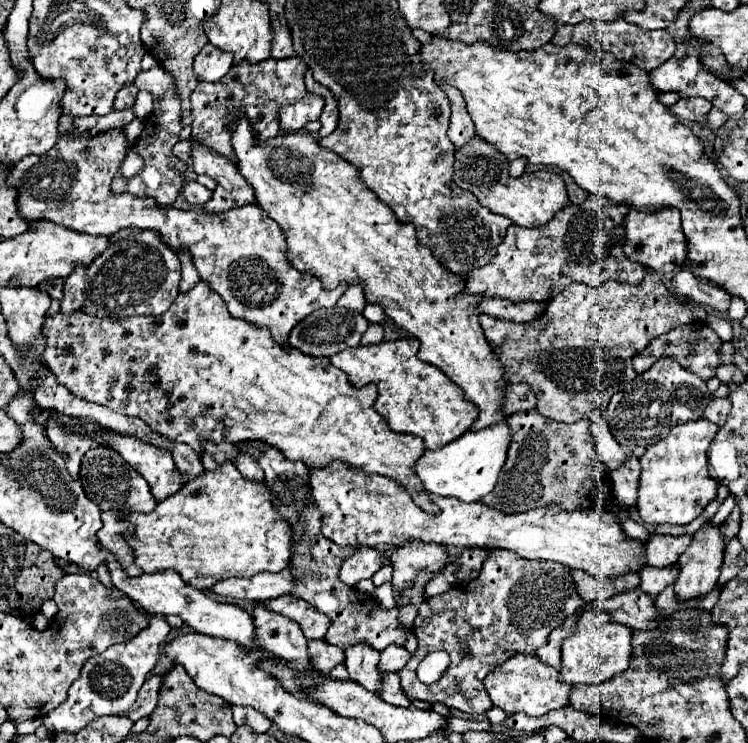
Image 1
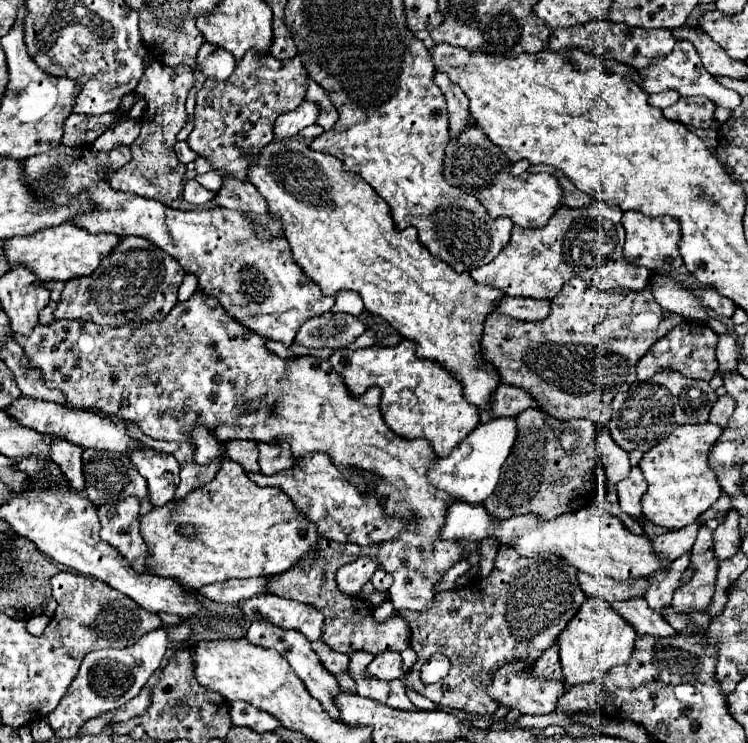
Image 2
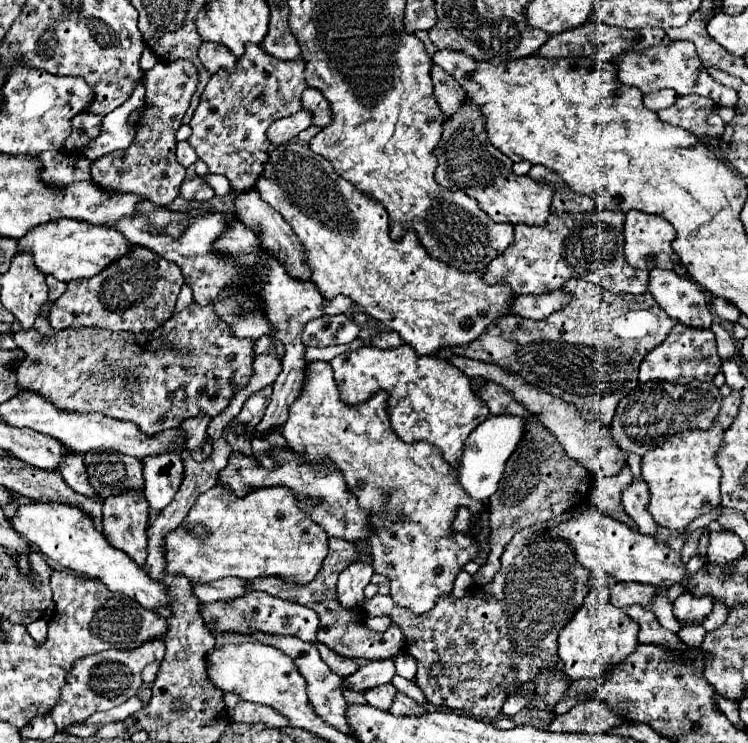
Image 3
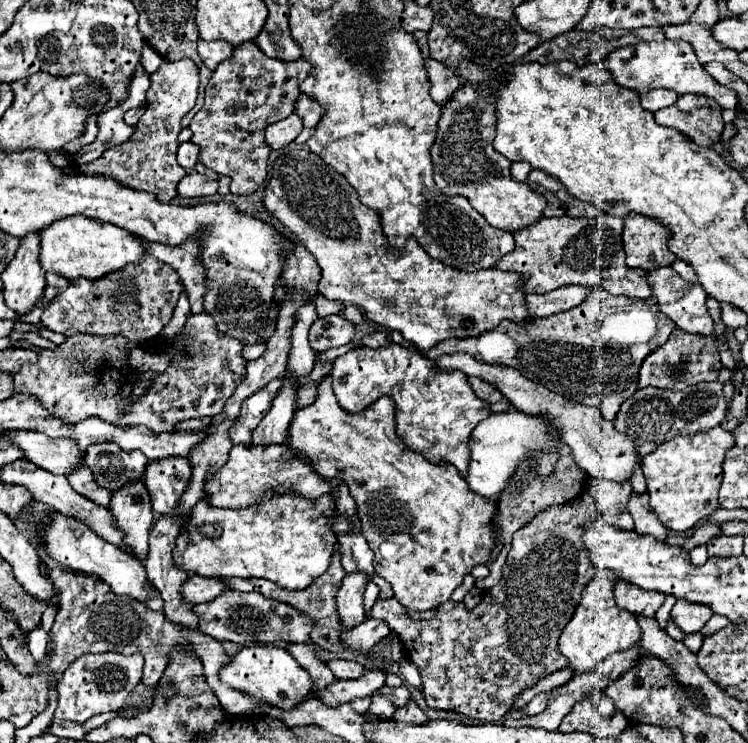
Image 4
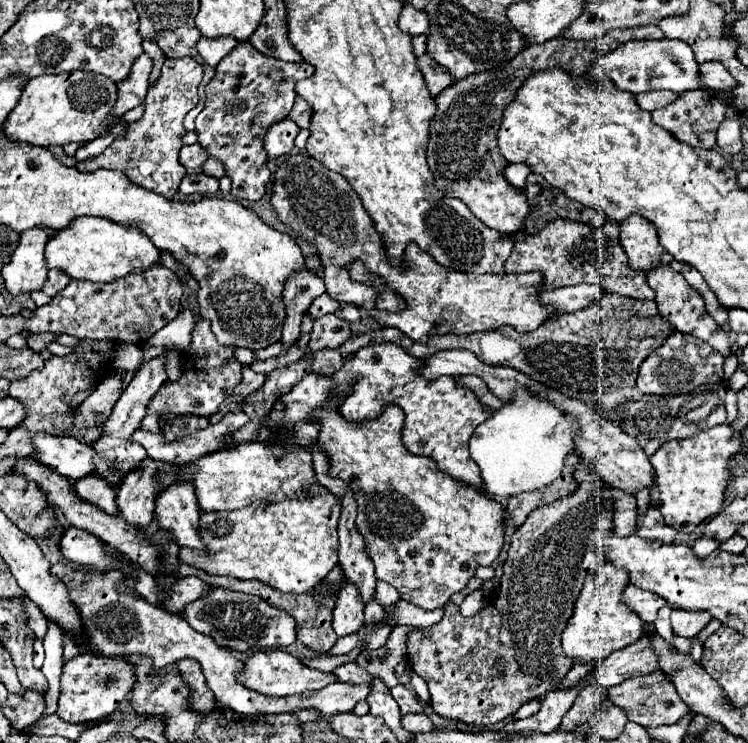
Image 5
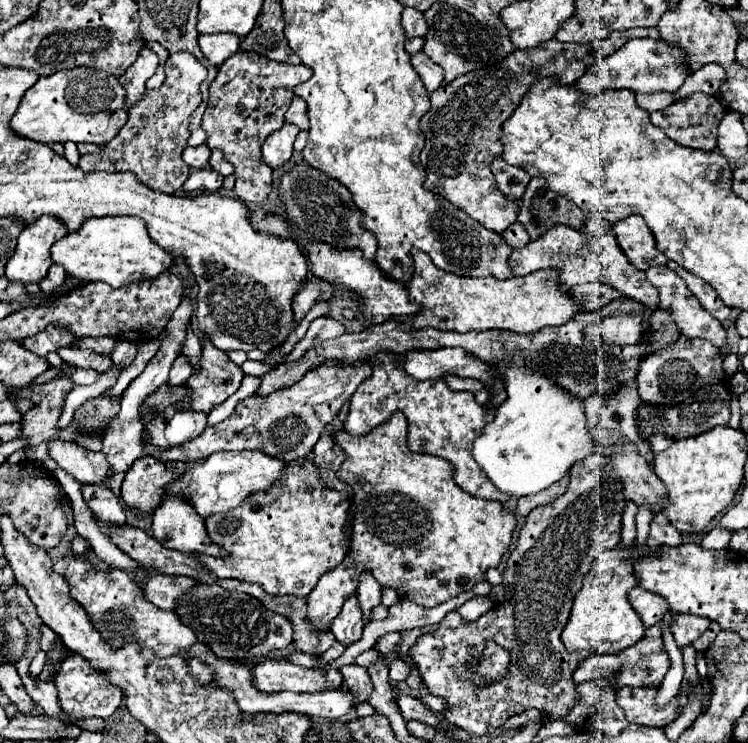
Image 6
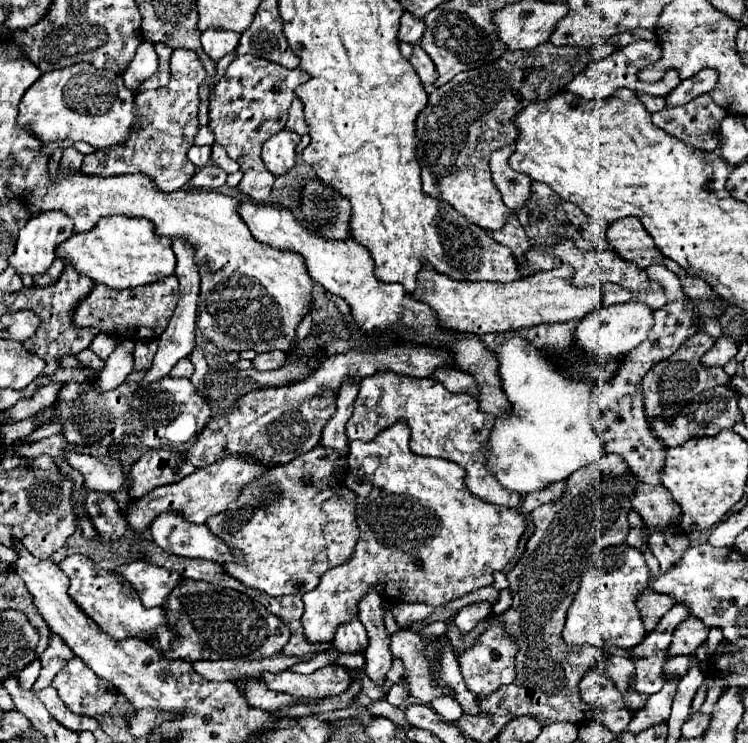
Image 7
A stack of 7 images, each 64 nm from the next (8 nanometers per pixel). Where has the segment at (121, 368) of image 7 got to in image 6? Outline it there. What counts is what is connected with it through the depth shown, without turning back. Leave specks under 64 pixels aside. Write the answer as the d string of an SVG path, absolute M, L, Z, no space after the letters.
M112 364L112 370L106 372L106 374L100 374L94 384L76 384L76 388L70 392L70 396L65 400L65 405L58 422L58 428L66 428L74 418L76 408L80 408L88 398L100 396L106 388L110 388L114 384L112 380L118 376L118 372L120 372L120 368Z

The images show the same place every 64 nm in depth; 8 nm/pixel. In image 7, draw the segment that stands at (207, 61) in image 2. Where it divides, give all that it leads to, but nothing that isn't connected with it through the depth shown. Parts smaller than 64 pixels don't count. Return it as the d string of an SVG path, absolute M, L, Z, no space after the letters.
M202 32L202 48L212 62L218 62L224 56L232 54L238 46L238 40L238 32Z

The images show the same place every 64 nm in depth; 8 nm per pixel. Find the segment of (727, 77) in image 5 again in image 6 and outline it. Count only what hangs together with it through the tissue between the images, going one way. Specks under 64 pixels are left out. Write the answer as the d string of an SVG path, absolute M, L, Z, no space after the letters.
M704 64L700 70L696 70L696 72L692 72L692 76L688 76L688 80L680 88L680 92L676 92L674 96L686 98L688 94L692 94L696 90L720 90L724 80L726 80L726 72L720 64Z

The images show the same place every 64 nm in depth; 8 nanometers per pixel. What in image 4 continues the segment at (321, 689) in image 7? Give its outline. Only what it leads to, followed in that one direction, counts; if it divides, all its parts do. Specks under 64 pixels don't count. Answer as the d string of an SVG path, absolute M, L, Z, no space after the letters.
M268 644L244 646L240 652L230 656L230 662L224 664L220 670L220 682L282 710L298 708L306 700L306 692L312 688L308 672L304 672L304 668L300 668L300 664L288 652L280 646Z

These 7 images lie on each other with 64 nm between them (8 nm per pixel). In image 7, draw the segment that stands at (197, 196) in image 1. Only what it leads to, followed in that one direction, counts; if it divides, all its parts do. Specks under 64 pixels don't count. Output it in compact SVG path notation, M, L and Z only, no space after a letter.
M206 166L200 168L192 180L188 182L190 190L218 190L226 182L226 172L220 170L218 166Z

